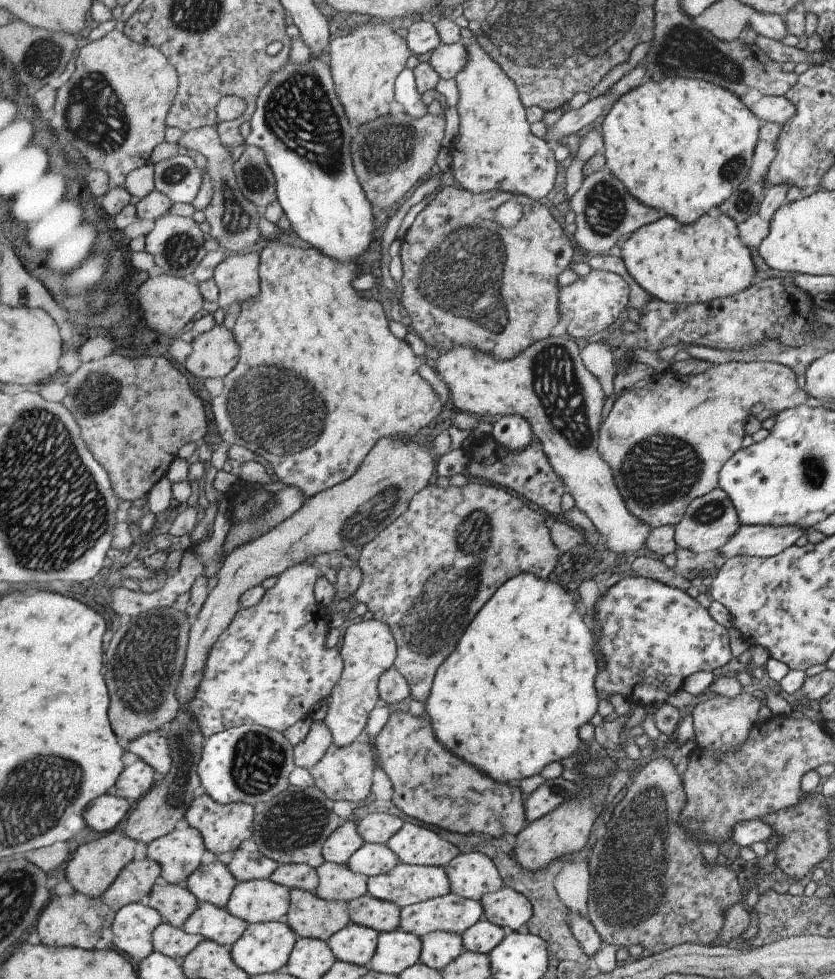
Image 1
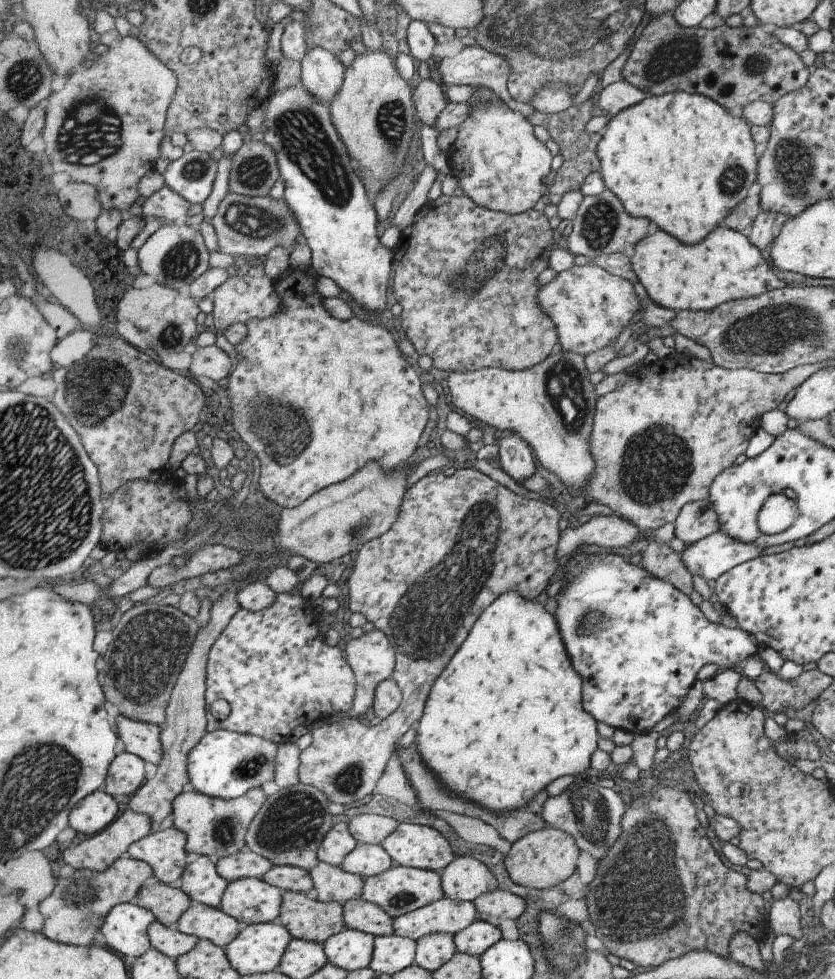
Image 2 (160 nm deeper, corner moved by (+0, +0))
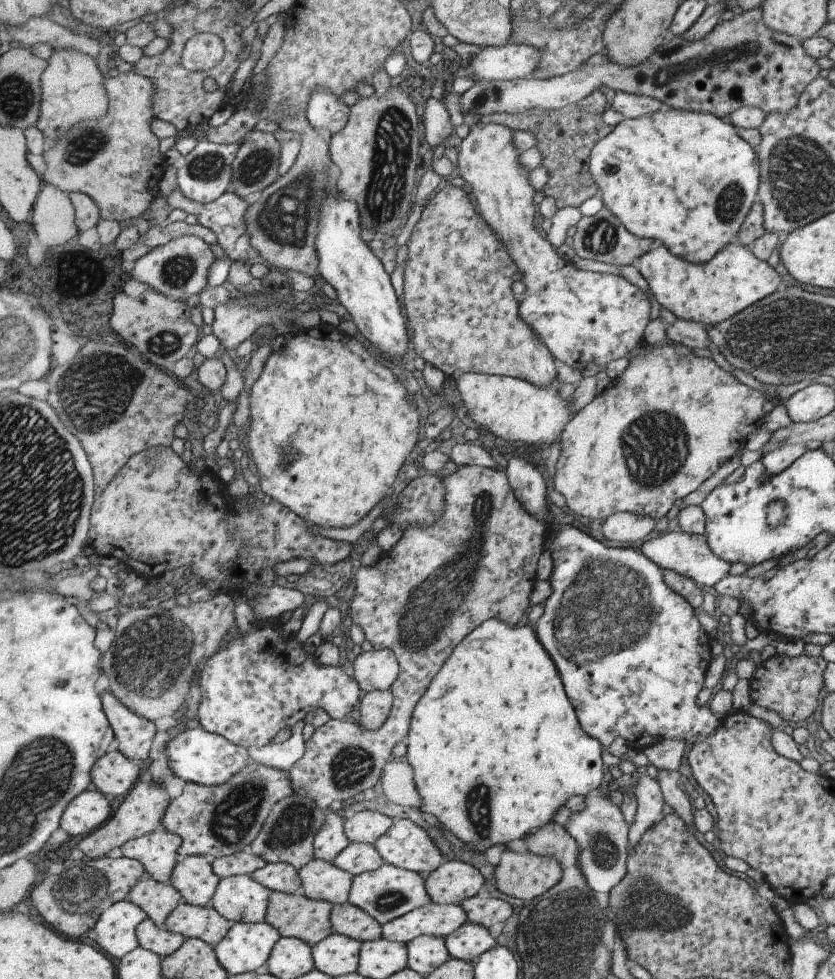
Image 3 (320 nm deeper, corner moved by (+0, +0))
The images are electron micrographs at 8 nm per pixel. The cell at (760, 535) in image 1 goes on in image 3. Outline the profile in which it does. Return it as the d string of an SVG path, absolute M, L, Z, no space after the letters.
M683 531L661 532L657 537L644 542L641 551L662 569L678 572L704 589L711 589L717 581L727 575L727 569L731 564L716 557L709 550L703 535L694 535Z

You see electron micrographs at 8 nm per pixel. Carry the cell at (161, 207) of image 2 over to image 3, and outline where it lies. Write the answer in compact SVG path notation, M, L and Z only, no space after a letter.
M177 189L167 198L167 203L172 209L180 208L187 214L197 216L198 223L214 231L217 242L233 261L249 262L249 260L253 260L259 255L261 256L260 252L252 245L252 236L248 231L246 215L250 210L251 202L249 200L246 201L235 191L229 190L219 201L204 205L188 199L180 189Z

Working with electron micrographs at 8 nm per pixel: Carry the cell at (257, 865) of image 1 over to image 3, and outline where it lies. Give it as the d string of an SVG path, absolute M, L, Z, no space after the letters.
M243 851L212 859L213 870L221 878L233 875L252 875L256 870L265 868L267 863L261 855L247 854Z

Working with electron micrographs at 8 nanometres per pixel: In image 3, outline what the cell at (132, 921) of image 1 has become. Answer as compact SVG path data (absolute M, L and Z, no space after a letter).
M131 900L109 907L94 926L95 944L114 959L120 960L139 945L137 927L148 914Z

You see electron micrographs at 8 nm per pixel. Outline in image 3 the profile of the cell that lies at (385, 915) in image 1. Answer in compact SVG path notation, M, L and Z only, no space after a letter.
M349 902L334 905L331 916L335 932L357 939L362 943L376 941L383 936L383 924L367 911Z

